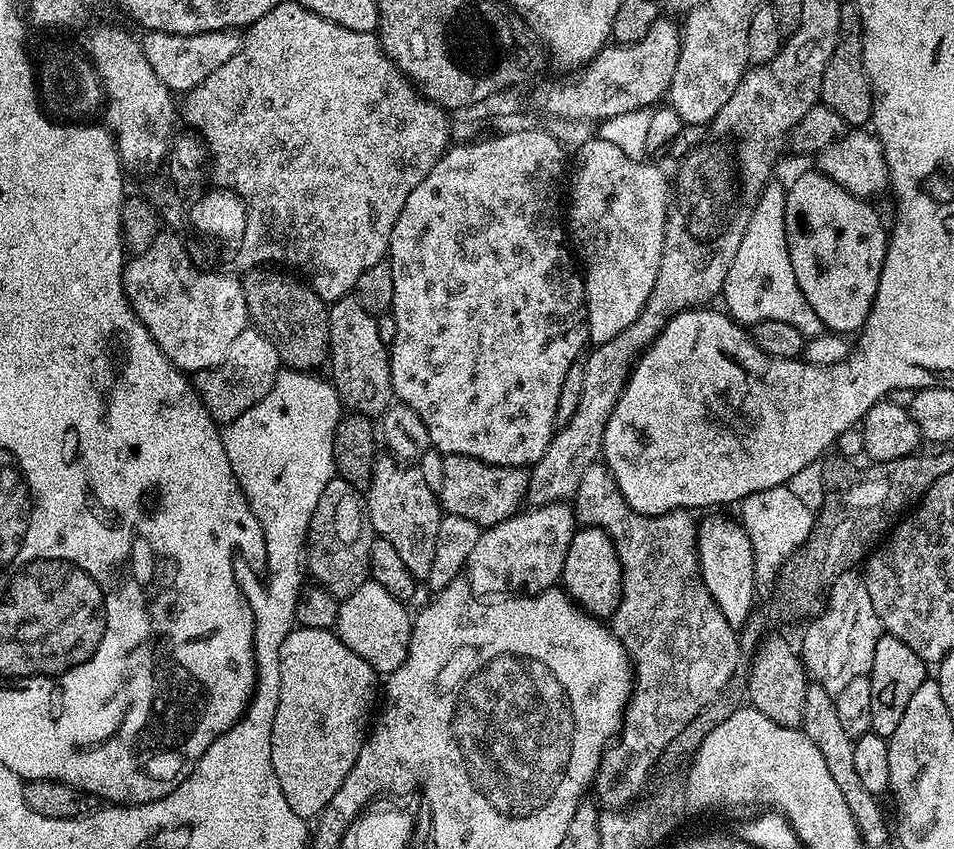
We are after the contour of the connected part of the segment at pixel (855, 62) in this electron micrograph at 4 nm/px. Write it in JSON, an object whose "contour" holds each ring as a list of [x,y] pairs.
{"contour":[[[844,2],[840,6],[840,37],[830,62],[826,62],[826,74],[822,74],[822,103],[834,114],[838,114],[848,126],[864,126],[872,118],[872,84],[864,69],[864,27],[855,2]]]}

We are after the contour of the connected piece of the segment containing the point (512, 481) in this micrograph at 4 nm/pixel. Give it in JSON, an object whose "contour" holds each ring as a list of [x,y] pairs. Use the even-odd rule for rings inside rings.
{"contour":[[[445,455],[442,490],[438,494],[441,509],[450,516],[470,518],[470,522],[479,524],[481,529],[492,528],[521,511],[528,495],[529,475],[527,467],[498,466],[469,456]]]}

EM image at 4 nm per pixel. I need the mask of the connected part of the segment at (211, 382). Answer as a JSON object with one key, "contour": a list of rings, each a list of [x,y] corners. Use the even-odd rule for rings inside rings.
{"contour":[[[249,326],[242,330],[242,334],[238,334],[238,338],[234,338],[234,346],[227,360],[195,373],[194,387],[212,419],[217,425],[223,426],[250,410],[250,406],[262,402],[262,398],[270,394],[281,371],[280,355],[272,339],[264,335],[259,327]]]}

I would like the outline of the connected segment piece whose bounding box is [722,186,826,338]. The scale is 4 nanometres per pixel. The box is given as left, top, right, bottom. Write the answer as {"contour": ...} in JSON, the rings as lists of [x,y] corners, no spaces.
{"contour":[[[769,186],[758,198],[754,214],[742,234],[742,246],[738,246],[730,274],[726,274],[722,301],[728,315],[745,326],[757,324],[759,320],[790,322],[807,338],[822,334],[826,329],[810,302],[806,302],[798,278],[794,278],[794,266],[790,266],[784,217],[787,197],[783,187]]]}

